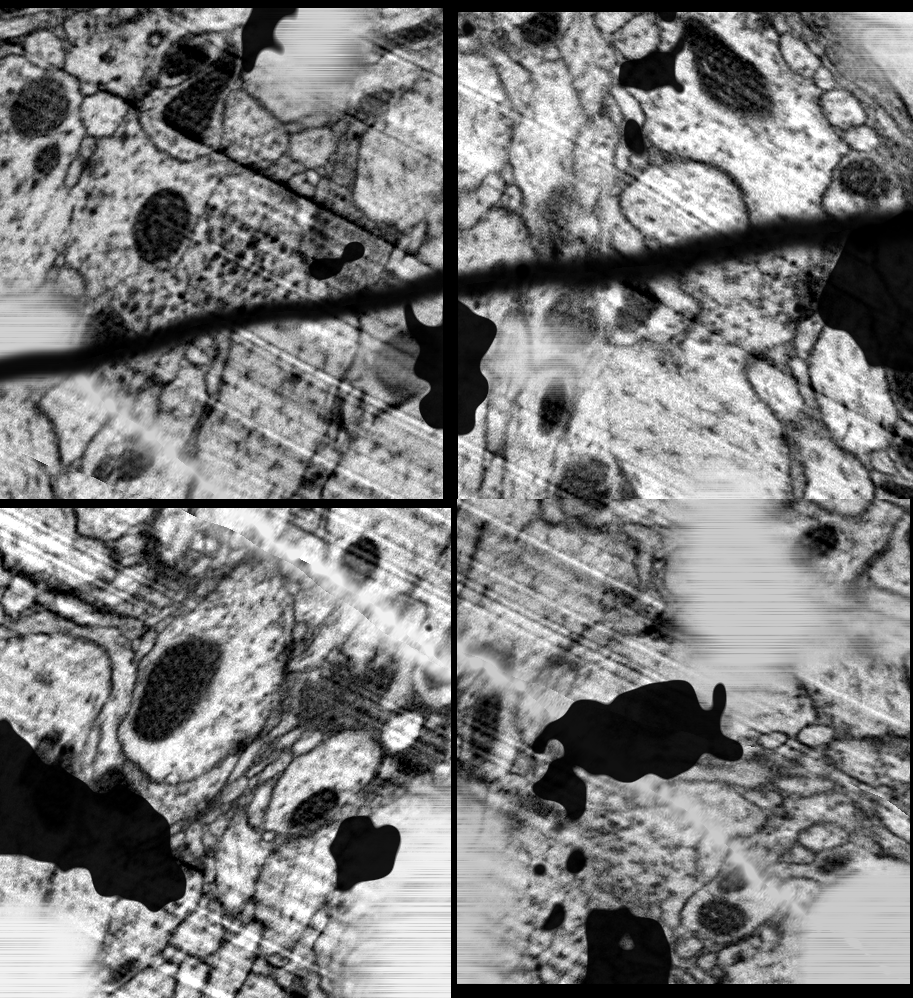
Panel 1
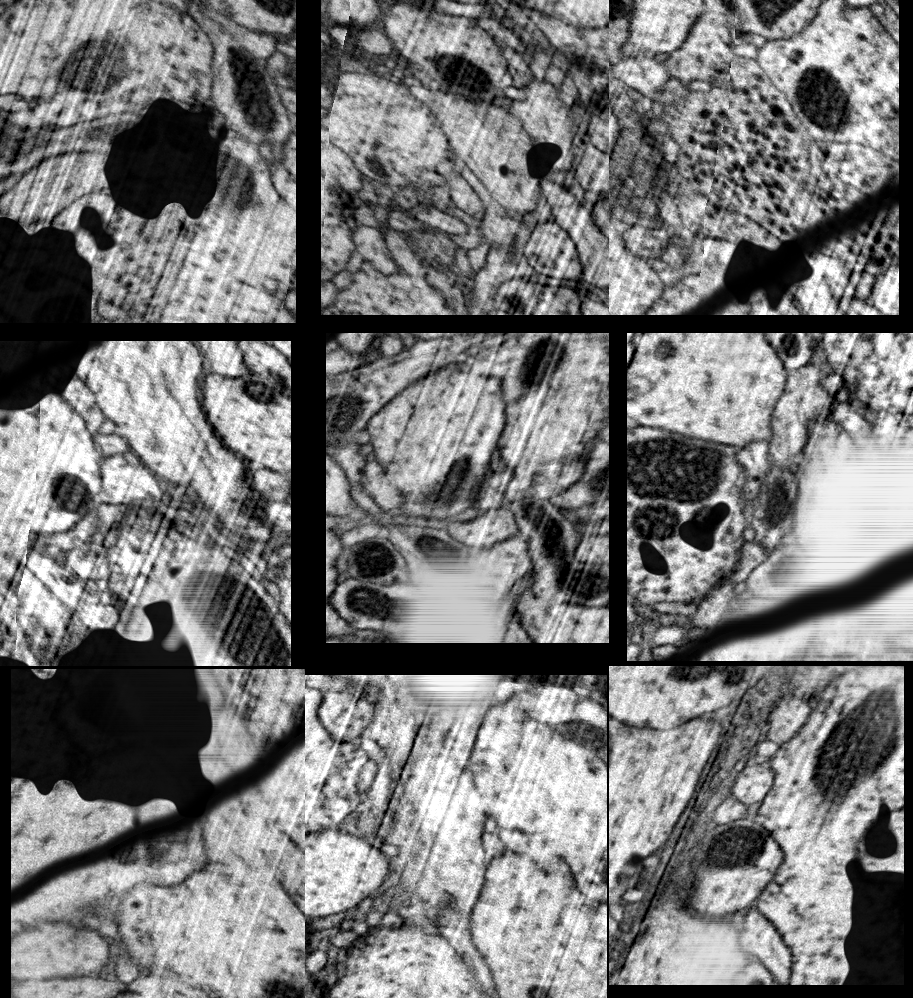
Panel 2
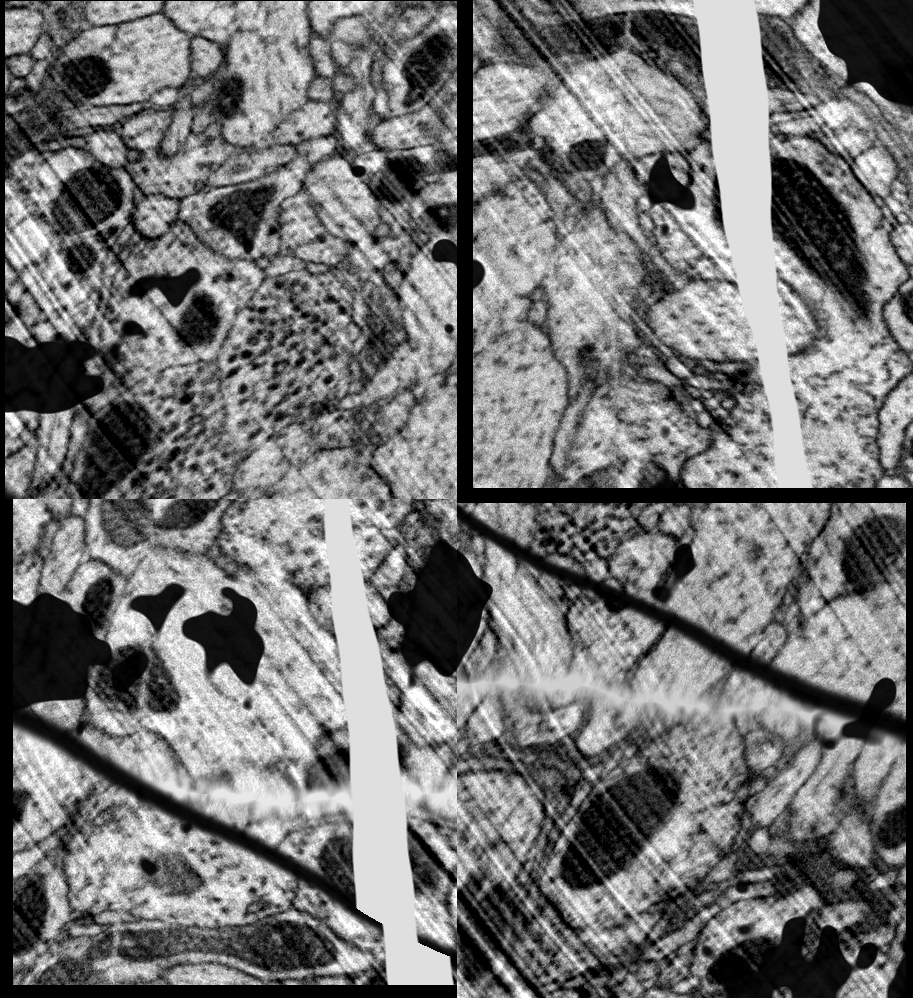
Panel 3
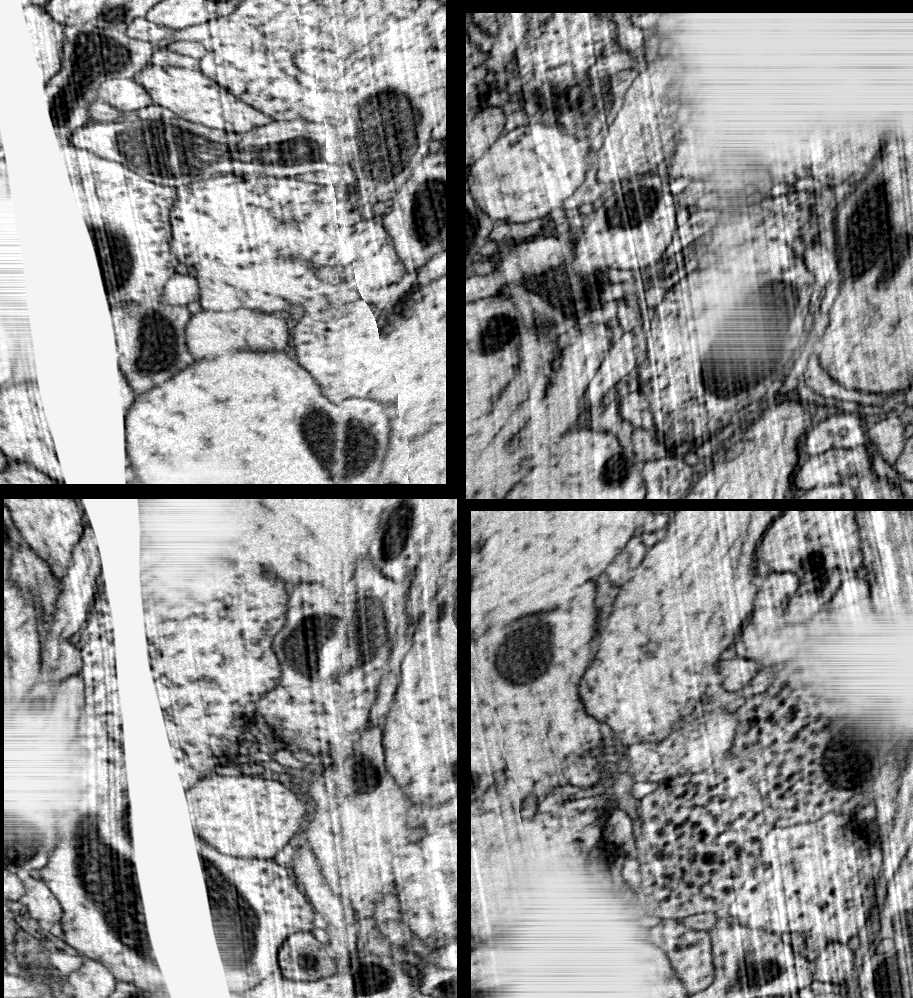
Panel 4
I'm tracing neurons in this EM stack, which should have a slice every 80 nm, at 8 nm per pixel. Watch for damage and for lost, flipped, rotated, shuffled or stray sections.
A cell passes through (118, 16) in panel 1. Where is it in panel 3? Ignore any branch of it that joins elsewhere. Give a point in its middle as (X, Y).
(180, 122)

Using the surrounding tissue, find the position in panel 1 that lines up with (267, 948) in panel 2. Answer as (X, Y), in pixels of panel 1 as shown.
(506, 617)

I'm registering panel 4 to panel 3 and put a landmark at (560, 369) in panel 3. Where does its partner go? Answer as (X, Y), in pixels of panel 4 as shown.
(395, 766)

